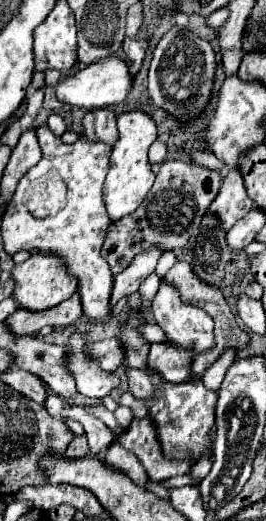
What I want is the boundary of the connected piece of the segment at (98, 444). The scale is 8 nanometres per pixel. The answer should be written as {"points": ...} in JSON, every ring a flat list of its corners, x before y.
{"points":[[73,406,71,410,65,410,63,418,73,418,73,420,83,424,85,434,89,438,89,454,105,456,105,452,109,450,109,446,115,440,115,432,111,428,107,428,101,420,93,418,91,414,85,414,85,410,79,408,79,406]]}

